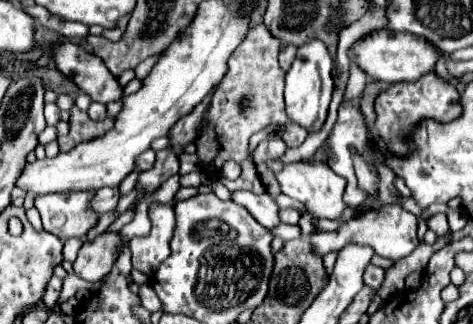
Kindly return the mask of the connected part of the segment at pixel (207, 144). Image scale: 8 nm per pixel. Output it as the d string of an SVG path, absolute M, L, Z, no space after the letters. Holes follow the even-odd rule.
M266 25L252 27L244 43L232 53L228 63L230 69L224 81L220 81L220 85L214 89L208 111L200 125L200 135L196 137L194 145L202 161L202 167L218 181L222 181L230 191L248 189L256 195L266 193L266 187L262 185L260 175L256 171L256 165L248 155L248 141L254 133L266 129L268 125L284 127L290 123L284 111L284 97L282 97L284 71L278 65L278 49L280 41L276 41L276 37L268 33ZM230 159L234 159L242 167L242 173L236 181L228 181L222 175L222 165Z

